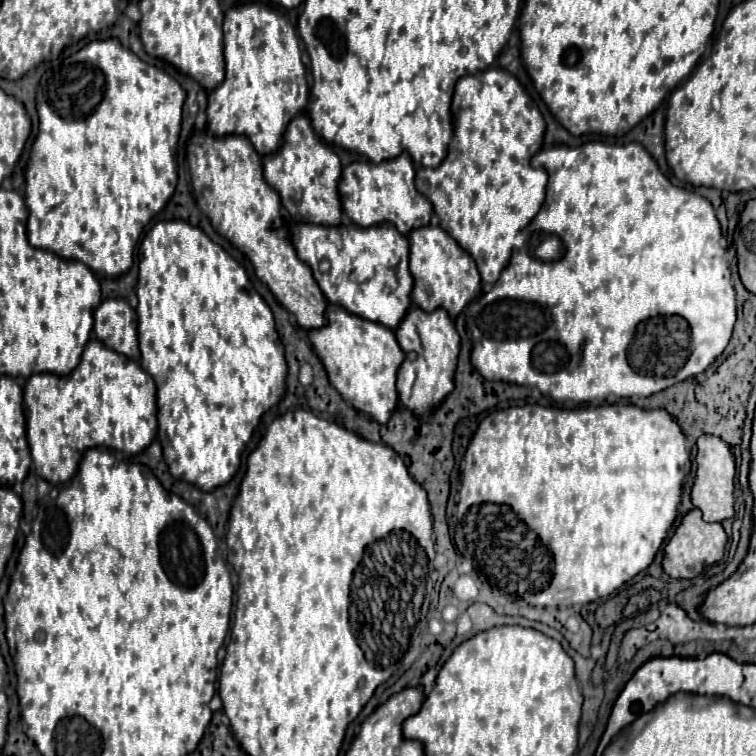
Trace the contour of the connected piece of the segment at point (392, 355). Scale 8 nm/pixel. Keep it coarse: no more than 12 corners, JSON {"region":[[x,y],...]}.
{"region":[[329,303],[307,331],[331,385],[387,423],[395,333]]}

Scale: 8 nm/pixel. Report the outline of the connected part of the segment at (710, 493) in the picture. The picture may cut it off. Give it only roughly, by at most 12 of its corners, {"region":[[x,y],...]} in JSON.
{"region":[[715,435],[697,439],[691,501],[705,521],[733,517],[735,459]]}

